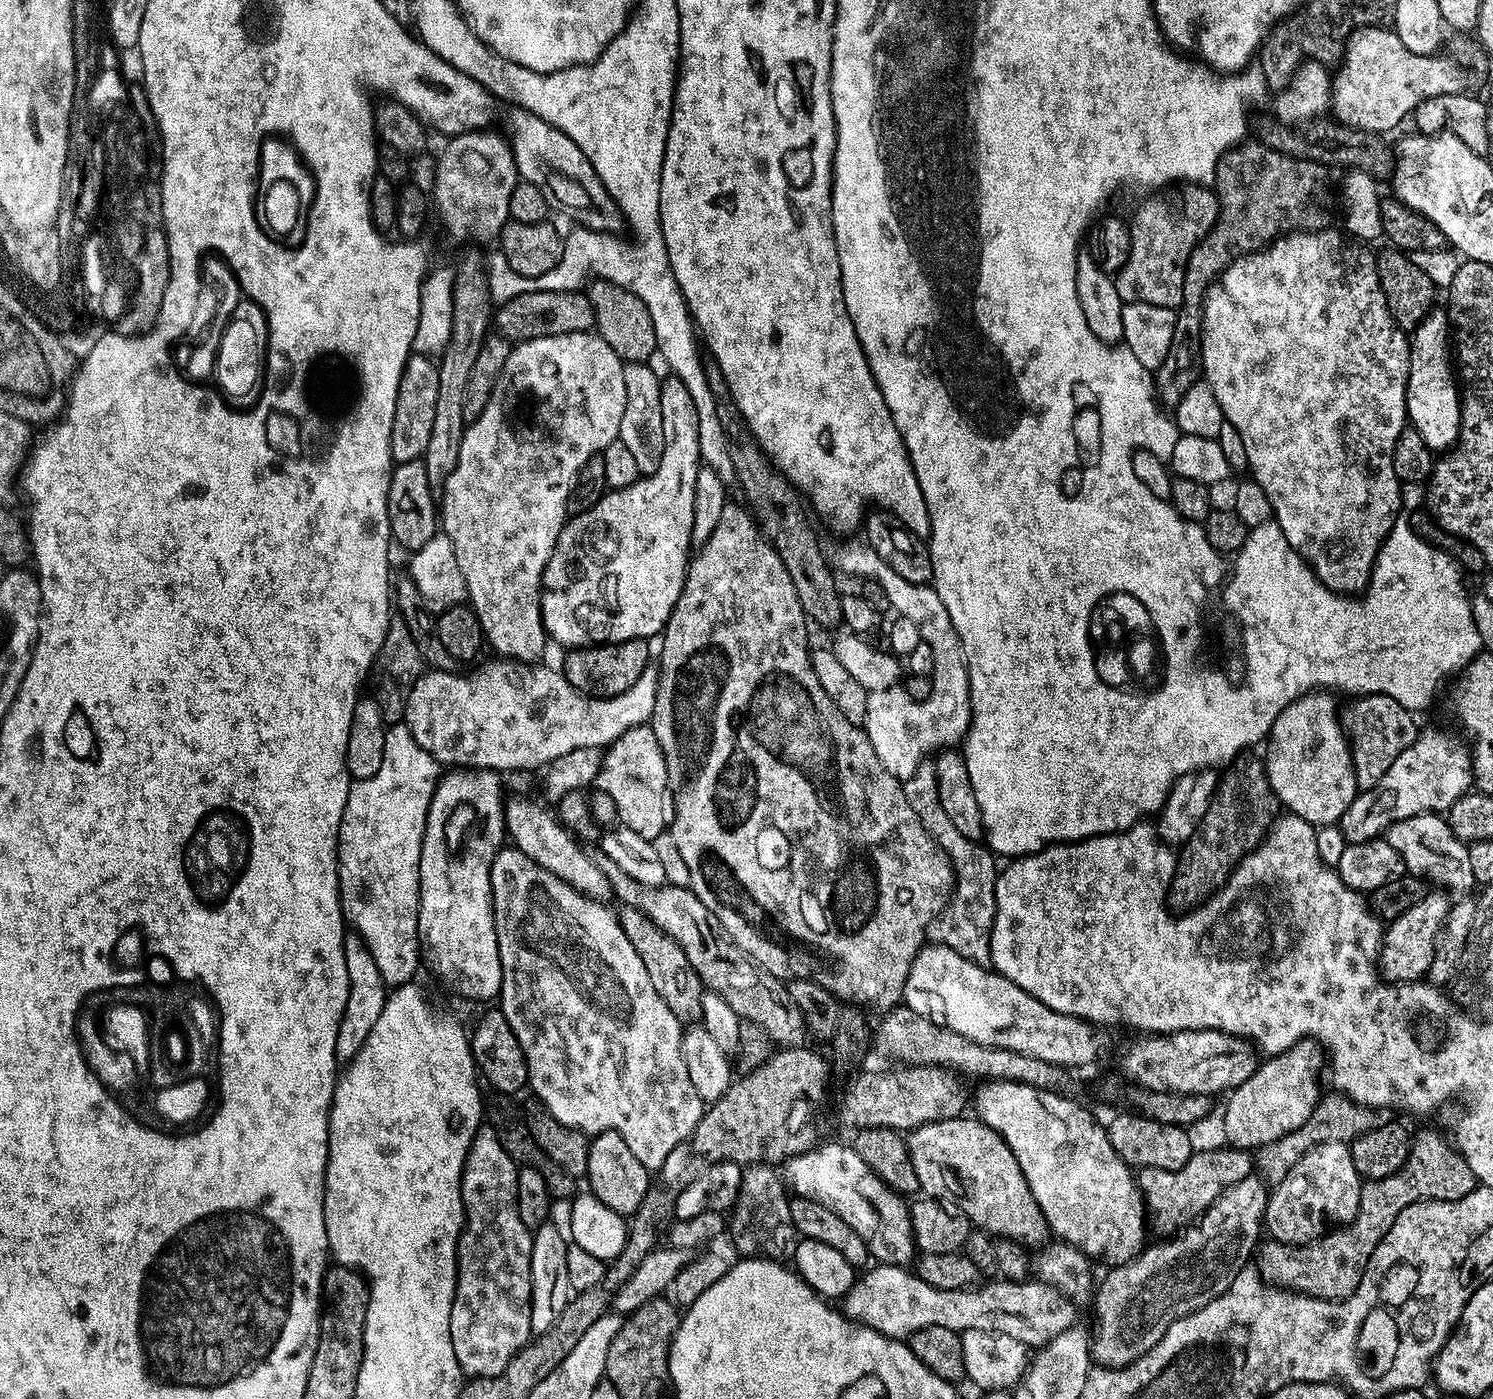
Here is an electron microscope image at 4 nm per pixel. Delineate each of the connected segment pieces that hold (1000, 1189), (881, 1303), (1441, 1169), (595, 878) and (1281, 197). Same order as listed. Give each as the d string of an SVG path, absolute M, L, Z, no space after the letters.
M979 1118L964 1120L929 1120L928 1123L911 1129L906 1140L908 1161L912 1164L914 1174L920 1183L920 1192L933 1200L945 1200L958 1206L962 1214L977 1229L1005 1240L1018 1240L1025 1246L1039 1245L1049 1239L1048 1223L1034 1198L1030 1194L1030 1186L1018 1166L1018 1158L1010 1150L1010 1146L990 1126L986 1126Z
M877 1263L872 1267L865 1276L863 1273L854 1281L852 1289L843 1296L842 1311L854 1323L873 1328L884 1336L907 1338L926 1326L946 1326L958 1333L966 1330L1001 1332L1018 1338L1023 1344L1043 1346L1077 1323L1073 1301L1043 1282L1032 1284L1000 1278L997 1284L988 1282L988 1285L962 1290L938 1290L922 1282L915 1271L899 1264Z
M1420 1132L1411 1137L1411 1148L1406 1162L1396 1173L1381 1180L1369 1180L1360 1189L1360 1215L1351 1224L1345 1224L1329 1231L1312 1241L1311 1244L1283 1244L1268 1238L1259 1245L1254 1256L1254 1267L1260 1274L1261 1280L1277 1287L1287 1288L1293 1292L1303 1292L1319 1300L1345 1300L1358 1290L1358 1282L1362 1282L1362 1274L1366 1270L1372 1252L1384 1239L1385 1221L1380 1221L1372 1212L1401 1212L1407 1204L1415 1204L1417 1200L1457 1200L1470 1194L1477 1188L1476 1175L1466 1166L1466 1162L1451 1143L1448 1144L1436 1132Z
M507 797L504 806L504 827L518 851L550 870L550 874L562 878L562 882L566 882L583 896L601 902L613 899L612 887L606 880L606 874L602 874L602 870L598 870L598 866L592 864L591 855L587 851L583 852L580 849L583 848L581 841L577 840L553 813L551 816L542 805L535 804L530 797Z
M1256 138L1245 139L1222 154L1222 158L1216 163L1214 181L1216 201L1220 207L1216 225L1192 248L1182 278L1182 302L1175 309L1174 319L1166 336L1168 349L1165 350L1160 365L1154 368L1156 398L1165 409L1174 410L1182 402L1182 398L1186 398L1186 390L1201 383L1200 331L1204 321L1204 299L1210 286L1217 283L1221 274L1238 258L1268 247L1279 236L1287 236L1290 232L1318 232L1327 229L1332 220L1332 184L1328 181L1328 172L1329 169L1318 160L1297 160L1295 156L1288 156L1268 144L1261 144Z

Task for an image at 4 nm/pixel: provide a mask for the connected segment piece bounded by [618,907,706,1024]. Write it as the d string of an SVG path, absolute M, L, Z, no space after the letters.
M621 907L618 919L626 938L630 938L630 946L638 950L638 958L642 958L642 966L646 966L646 975L650 978L654 990L658 990L658 998L666 1002L670 1012L677 1017L682 1024L694 1024L701 1019L702 998L706 991L706 985L700 976L690 966L690 958L682 954L682 946L670 938L654 922L634 908Z

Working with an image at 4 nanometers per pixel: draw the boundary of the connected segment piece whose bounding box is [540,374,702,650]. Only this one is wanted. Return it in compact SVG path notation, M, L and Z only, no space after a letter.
M668 374L660 381L660 397L662 398L662 434L664 435L664 453L662 462L658 462L658 470L647 473L635 484L625 488L617 488L605 492L604 497L593 508L585 512L577 512L565 523L560 531L558 542L550 554L550 562L544 571L544 579L540 590L540 614L544 621L544 631L560 644L565 644L565 649L586 648L598 644L617 644L627 640L647 641L648 636L659 637L668 624L670 614L676 608L678 598L684 589L684 579L688 577L690 551L693 547L692 527L694 526L694 482L698 478L702 461L698 450L698 413L690 393L686 390L682 378Z

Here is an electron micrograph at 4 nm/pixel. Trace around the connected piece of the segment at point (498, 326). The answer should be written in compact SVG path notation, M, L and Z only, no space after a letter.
M537 290L518 294L503 301L494 312L494 328L509 342L533 340L543 336L569 336L575 332L591 332L594 328L592 306L583 291L547 292Z

